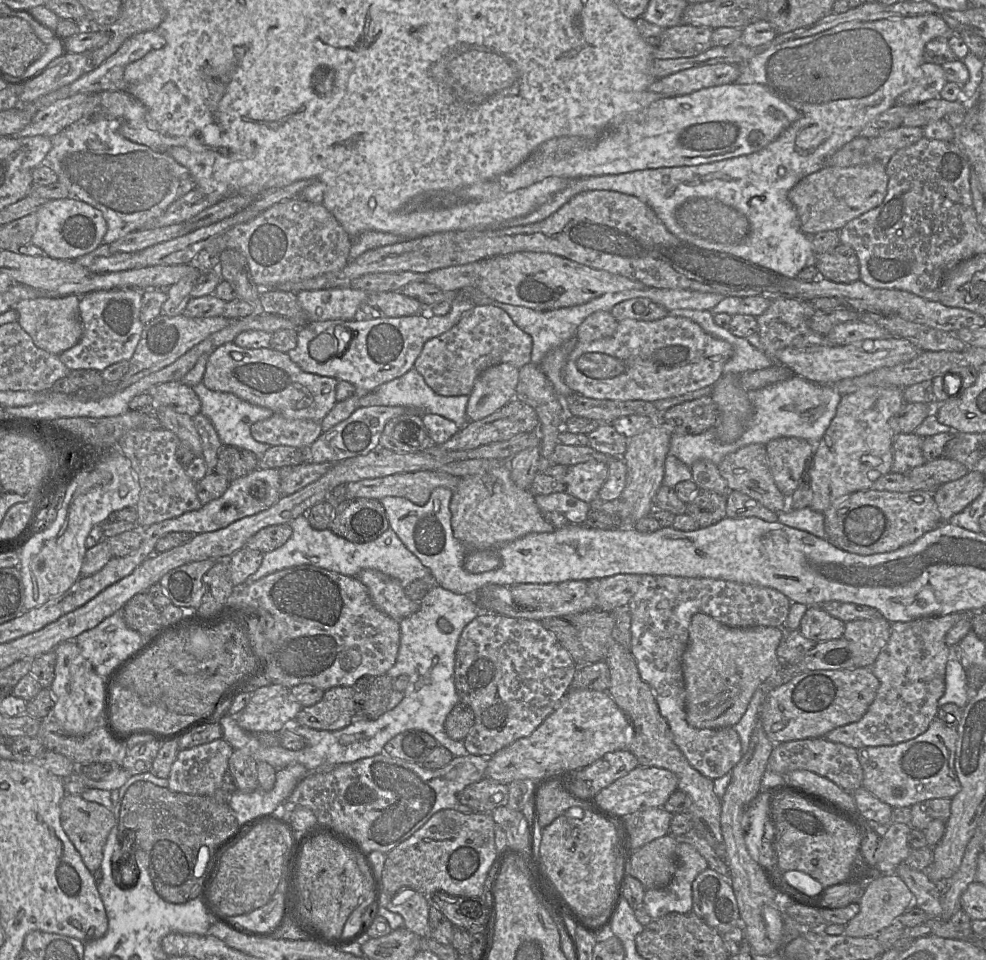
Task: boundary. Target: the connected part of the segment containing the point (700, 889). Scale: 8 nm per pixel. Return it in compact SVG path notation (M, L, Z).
M709 867L692 883L692 904L692 911L721 935L735 927L742 927L729 877Z

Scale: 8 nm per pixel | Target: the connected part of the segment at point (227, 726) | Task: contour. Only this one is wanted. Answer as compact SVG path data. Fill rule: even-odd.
M438 585L430 589L419 601L417 612L402 619L400 625L400 646L395 664L386 674L397 678L408 675L409 682L404 691L403 700L393 709L374 720L354 719L348 726L336 730L316 730L296 722L287 727L306 740L306 746L297 751L282 746L262 745L254 733L243 730L236 717L224 715L218 724L223 737L234 750L251 756L256 762L266 762L276 770L290 765L302 764L307 769L319 766L337 766L362 758L368 758L383 752L384 745L394 736L408 730L424 731L435 738L440 746L448 749L454 757L468 755L462 740L453 740L445 732L447 715L459 702L454 683L456 648L464 627L480 614L480 607L471 595L454 593ZM444 618L451 625L451 631L442 632L437 620Z

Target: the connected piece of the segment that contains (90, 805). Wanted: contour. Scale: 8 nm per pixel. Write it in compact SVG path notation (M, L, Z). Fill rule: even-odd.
M65 794L60 804L60 823L86 868L91 873L98 871L103 847L114 824L113 813L103 805L84 800L80 795Z

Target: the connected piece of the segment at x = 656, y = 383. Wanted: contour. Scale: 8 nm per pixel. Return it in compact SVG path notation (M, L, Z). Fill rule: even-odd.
M678 316L654 321L623 319L611 337L577 342L564 368L564 381L577 394L594 399L643 400L654 402L713 386L723 375L724 364L733 354L732 346L705 332L696 322Z

